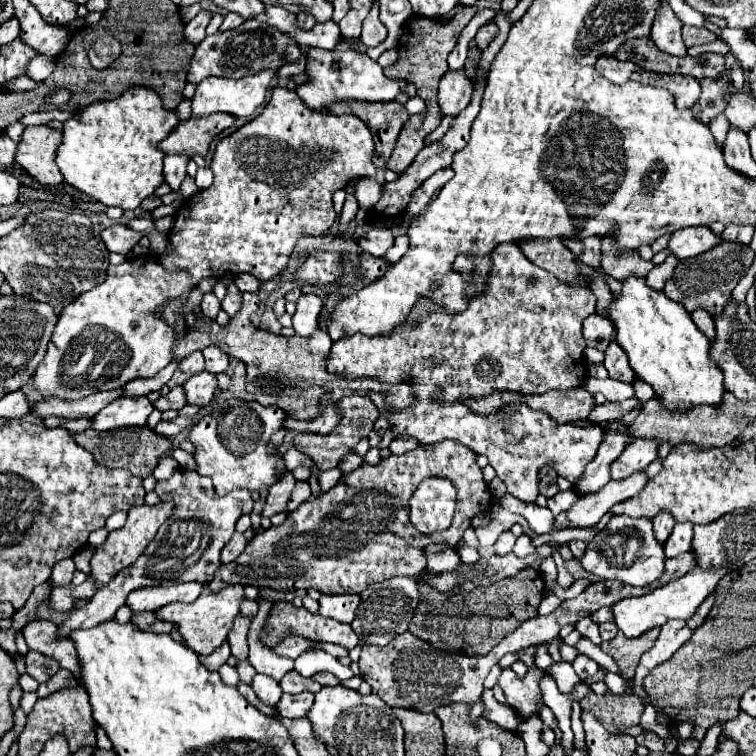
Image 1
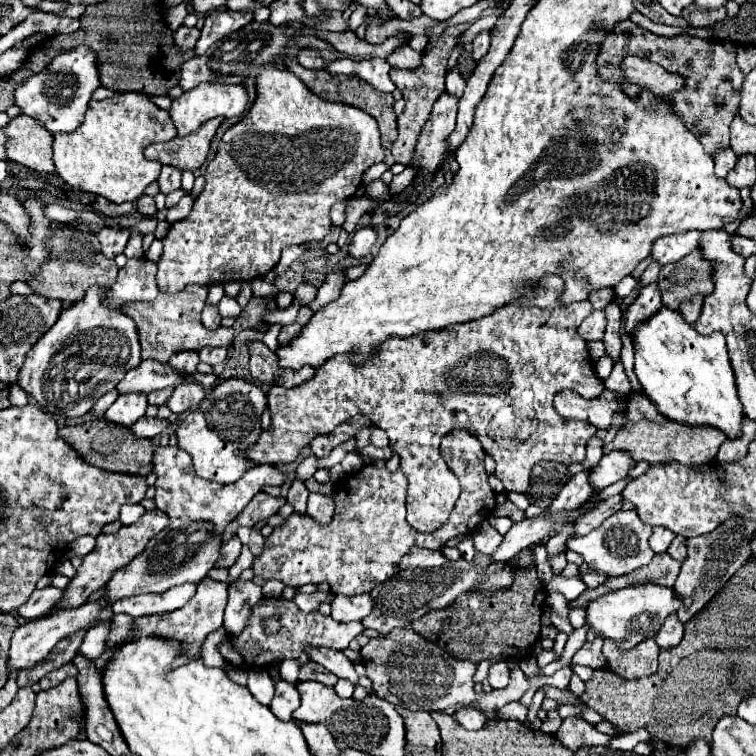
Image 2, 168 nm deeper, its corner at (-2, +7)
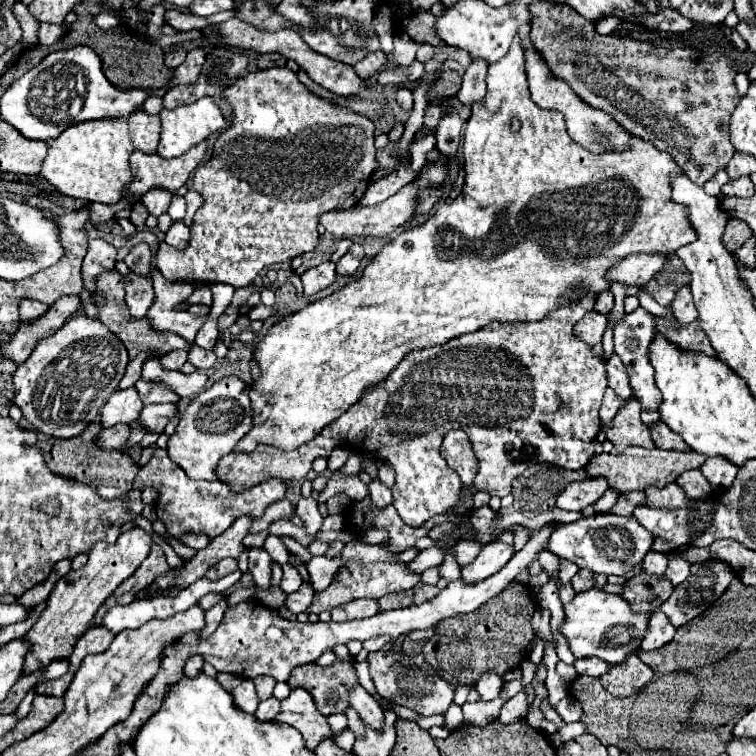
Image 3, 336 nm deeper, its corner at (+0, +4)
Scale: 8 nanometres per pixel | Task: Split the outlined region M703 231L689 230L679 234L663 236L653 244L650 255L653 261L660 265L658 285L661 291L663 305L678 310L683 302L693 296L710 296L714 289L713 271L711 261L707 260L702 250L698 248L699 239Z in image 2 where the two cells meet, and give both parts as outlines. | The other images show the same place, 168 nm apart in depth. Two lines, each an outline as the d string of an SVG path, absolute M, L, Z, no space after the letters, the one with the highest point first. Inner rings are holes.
M689 230L688 232L663 236L653 244L650 252L652 260L657 261L660 267L681 260L698 248L702 235L703 231Z
M699 248L681 260L660 267L658 285L663 305L678 310L693 296L710 296L714 289L714 267Z

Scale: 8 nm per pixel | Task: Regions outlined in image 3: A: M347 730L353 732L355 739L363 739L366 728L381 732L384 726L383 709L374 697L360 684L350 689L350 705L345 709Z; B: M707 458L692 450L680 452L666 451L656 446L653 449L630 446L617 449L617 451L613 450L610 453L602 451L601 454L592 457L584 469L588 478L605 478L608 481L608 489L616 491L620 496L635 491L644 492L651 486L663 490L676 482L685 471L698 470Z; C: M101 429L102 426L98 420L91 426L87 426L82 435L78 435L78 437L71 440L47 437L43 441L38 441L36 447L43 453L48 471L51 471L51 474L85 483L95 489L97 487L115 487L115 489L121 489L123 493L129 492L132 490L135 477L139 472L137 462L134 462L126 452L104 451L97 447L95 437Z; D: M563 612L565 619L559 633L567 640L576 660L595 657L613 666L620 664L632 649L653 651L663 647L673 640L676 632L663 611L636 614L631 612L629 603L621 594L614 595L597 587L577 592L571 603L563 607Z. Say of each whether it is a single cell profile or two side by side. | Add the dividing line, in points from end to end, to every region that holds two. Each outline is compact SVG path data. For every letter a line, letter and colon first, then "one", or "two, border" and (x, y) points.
A: two, border (350, 704), (358, 716), (366, 727)
B: one
C: one
D: two, border (650, 614), (644, 631), (639, 648)

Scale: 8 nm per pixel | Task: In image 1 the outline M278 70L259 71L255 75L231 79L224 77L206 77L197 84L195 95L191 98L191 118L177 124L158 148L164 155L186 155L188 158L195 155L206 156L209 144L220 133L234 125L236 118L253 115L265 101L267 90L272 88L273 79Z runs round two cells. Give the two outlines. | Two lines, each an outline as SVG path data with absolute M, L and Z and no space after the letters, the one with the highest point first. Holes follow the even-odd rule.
M278 70L259 71L255 75L231 79L224 77L206 77L197 84L195 95L191 98L191 118L207 117L215 113L229 113L233 117L253 115L265 101L267 90L272 88L273 79Z
M215 113L201 118L189 118L177 124L158 148L164 155L206 156L209 144L220 133L234 125L236 117L229 113Z

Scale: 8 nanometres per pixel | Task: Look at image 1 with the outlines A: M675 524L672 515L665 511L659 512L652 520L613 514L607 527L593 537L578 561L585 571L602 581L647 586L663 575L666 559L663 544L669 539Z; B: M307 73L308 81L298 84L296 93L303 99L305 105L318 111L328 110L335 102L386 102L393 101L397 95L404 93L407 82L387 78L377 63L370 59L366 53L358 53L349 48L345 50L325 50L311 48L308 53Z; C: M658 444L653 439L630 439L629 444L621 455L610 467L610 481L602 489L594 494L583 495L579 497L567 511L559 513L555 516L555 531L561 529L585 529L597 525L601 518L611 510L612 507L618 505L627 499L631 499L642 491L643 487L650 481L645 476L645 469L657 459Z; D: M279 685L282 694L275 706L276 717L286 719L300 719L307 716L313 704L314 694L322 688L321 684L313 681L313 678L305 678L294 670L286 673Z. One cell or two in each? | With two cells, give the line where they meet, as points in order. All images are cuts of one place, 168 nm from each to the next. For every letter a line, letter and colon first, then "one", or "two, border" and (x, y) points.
A: two, border (652, 520), (654, 537), (662, 545)
B: one
C: two, border (643, 470), (636, 471), (625, 478), (610, 480)
D: two, border (282, 692), (297, 693), (306, 690), (313, 694)

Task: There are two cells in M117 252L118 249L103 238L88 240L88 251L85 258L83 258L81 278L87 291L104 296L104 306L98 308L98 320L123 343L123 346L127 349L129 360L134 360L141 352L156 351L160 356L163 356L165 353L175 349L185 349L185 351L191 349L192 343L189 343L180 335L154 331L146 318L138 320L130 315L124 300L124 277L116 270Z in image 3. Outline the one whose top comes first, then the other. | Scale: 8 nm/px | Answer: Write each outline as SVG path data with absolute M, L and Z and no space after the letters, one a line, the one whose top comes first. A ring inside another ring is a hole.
M103 238L88 240L88 251L83 258L81 278L87 291L95 293L96 281L104 271L116 270L118 249Z
M104 271L96 281L95 293L104 296L104 306L98 308L98 320L123 343L123 346L127 349L129 360L134 360L141 352L156 351L160 356L163 356L165 353L175 349L185 349L185 351L191 349L192 343L189 343L180 335L154 331L146 318L141 320L134 319L129 313L127 304L125 304L123 283L124 277L122 277L119 271Z

